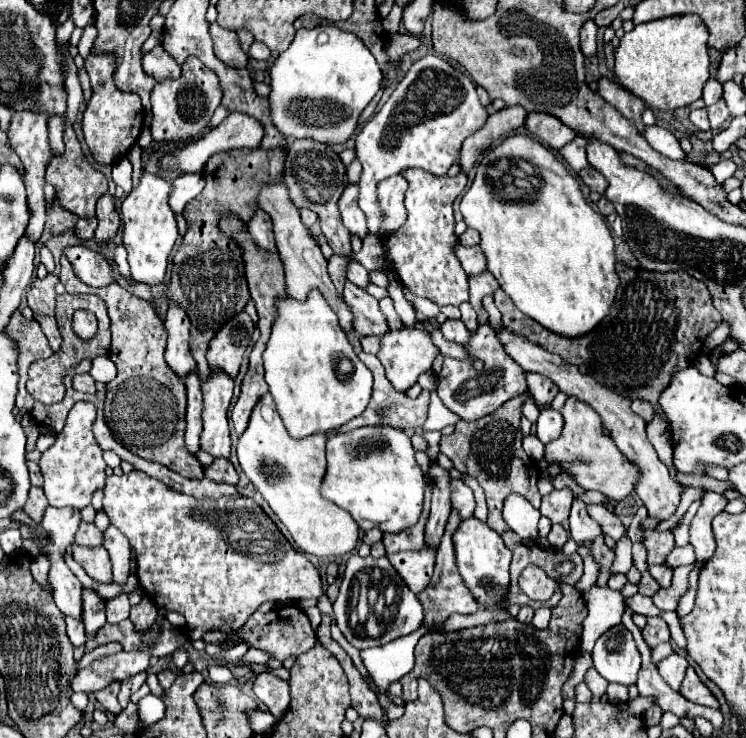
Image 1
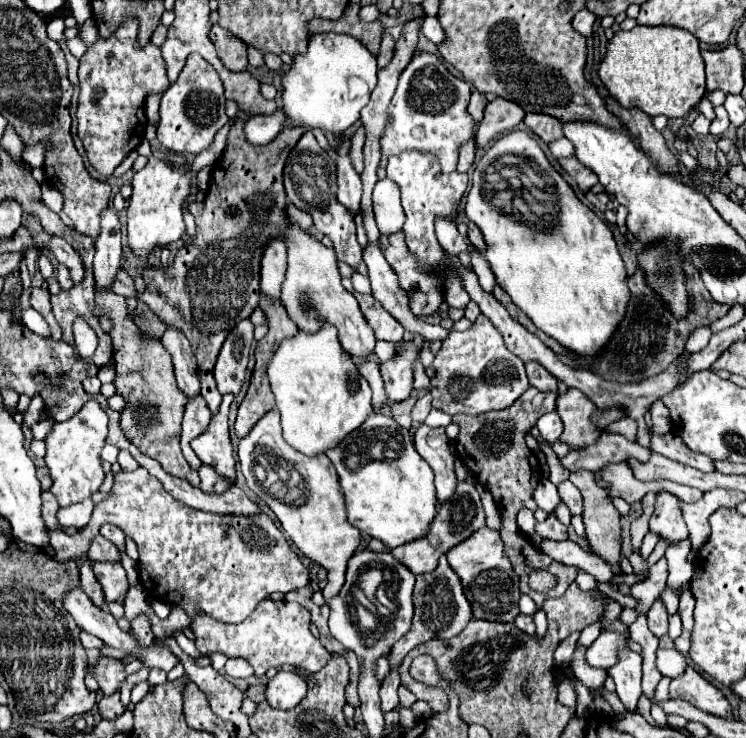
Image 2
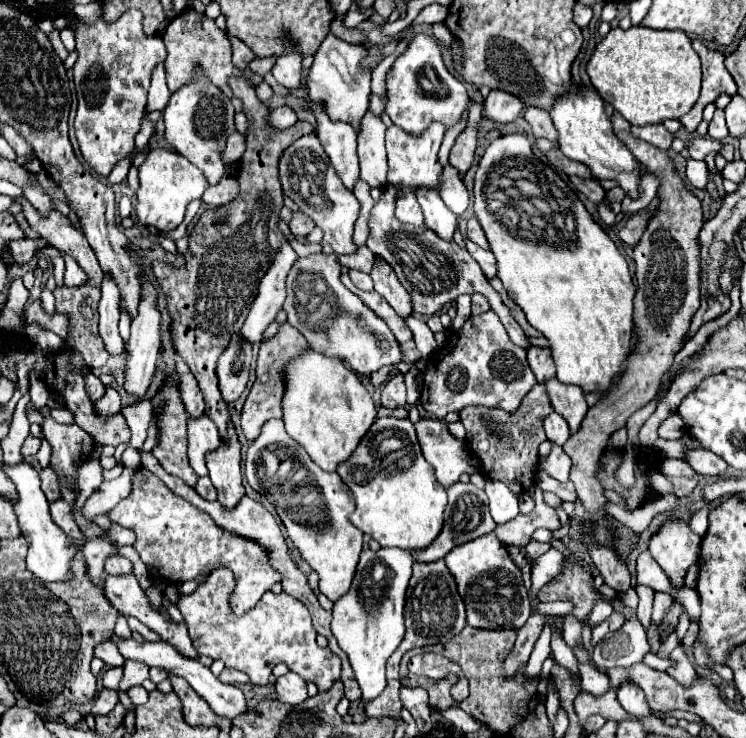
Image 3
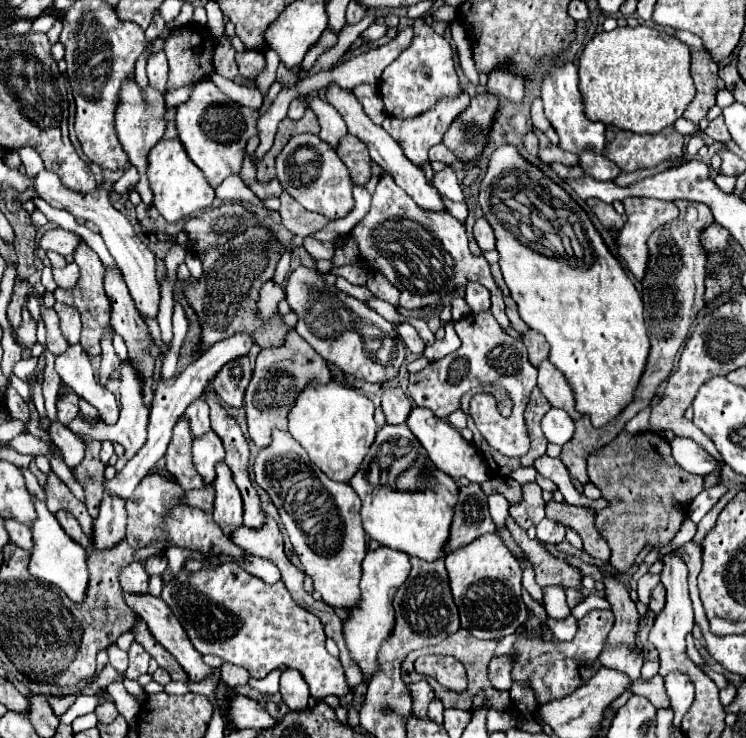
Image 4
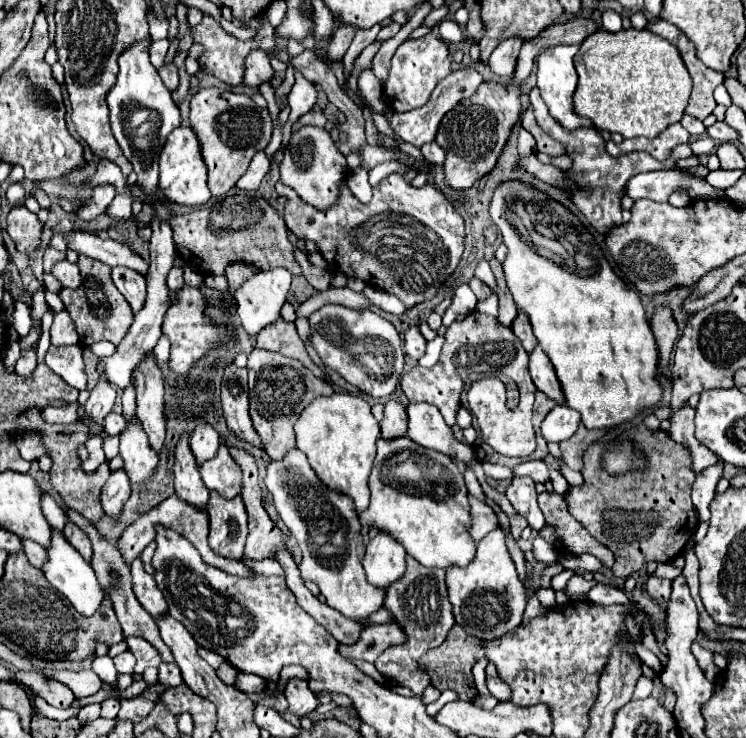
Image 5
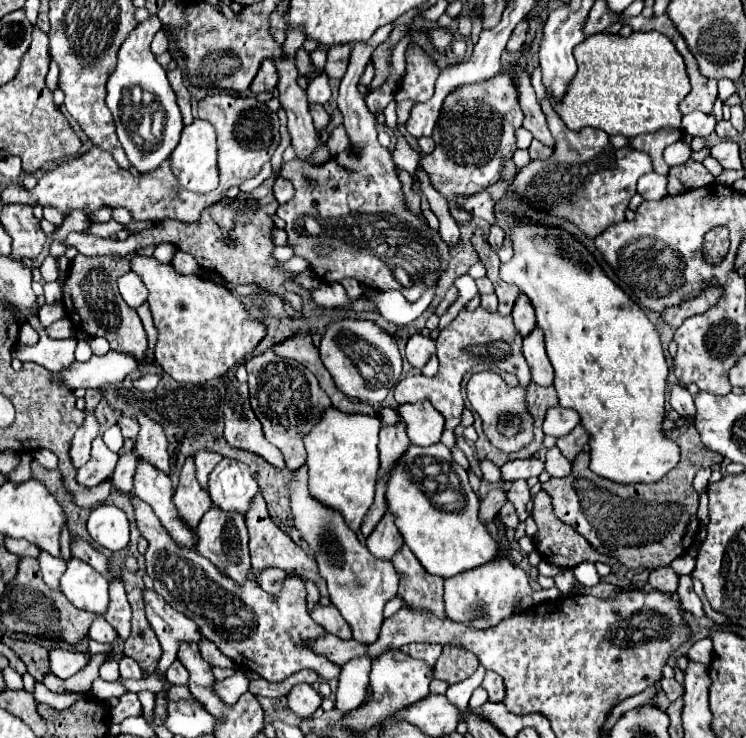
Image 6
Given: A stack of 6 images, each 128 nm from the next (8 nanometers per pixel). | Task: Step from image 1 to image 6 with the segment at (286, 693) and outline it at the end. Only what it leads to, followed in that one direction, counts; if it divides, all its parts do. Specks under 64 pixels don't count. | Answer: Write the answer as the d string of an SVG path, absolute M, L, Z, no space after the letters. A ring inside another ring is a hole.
M296 684L296 688L288 694L288 706L300 718L310 718L320 708L320 702L320 694L308 684Z

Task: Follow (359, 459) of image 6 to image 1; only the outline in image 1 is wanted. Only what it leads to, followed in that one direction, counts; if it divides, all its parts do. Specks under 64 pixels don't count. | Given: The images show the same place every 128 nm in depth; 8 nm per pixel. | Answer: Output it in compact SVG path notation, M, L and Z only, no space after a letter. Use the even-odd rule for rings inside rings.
M314 288L306 302L292 298L280 300L278 314L280 316L272 326L272 336L264 350L264 376L288 434L294 440L302 440L312 434L328 434L338 430L348 420L360 416L372 396L372 374L364 368L364 364L360 364L346 334L338 326L336 314L332 308L328 308L328 302L320 296L320 292Z

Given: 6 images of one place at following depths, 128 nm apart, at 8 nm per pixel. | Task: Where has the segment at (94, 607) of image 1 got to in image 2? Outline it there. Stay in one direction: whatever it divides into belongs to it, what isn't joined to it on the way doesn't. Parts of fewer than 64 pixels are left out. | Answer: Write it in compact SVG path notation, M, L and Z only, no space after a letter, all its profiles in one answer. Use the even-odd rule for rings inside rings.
M84 560L80 566L80 584L94 604L100 604L100 606L104 604L104 594L102 594L102 588L100 588L96 576L94 576L90 560Z

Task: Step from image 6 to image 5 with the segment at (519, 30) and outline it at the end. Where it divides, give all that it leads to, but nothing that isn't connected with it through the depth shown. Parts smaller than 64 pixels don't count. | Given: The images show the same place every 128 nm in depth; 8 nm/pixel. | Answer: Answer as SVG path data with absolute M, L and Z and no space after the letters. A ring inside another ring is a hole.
M510 36L496 46L496 50L492 52L492 56L488 60L494 74L498 74L502 78L512 78L512 72L516 70L516 58L518 58L518 50L520 50L522 42L524 40L520 36Z

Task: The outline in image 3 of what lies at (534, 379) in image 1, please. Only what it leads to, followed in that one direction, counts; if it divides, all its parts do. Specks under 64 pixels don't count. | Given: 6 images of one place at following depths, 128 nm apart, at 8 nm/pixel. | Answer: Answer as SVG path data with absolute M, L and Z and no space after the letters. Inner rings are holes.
M530 346L528 348L528 364L532 368L532 372L536 374L538 382L544 382L546 378L556 376L556 368L554 368L554 360L548 348L540 348L540 346Z

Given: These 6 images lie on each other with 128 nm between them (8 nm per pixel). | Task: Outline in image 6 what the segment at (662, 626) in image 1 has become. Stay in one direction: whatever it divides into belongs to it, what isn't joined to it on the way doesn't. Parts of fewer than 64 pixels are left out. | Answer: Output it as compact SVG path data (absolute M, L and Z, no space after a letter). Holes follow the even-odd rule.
M662 566L662 568L654 568L650 570L648 582L654 590L660 590L664 594L676 594L678 588L678 574L670 568L670 566Z

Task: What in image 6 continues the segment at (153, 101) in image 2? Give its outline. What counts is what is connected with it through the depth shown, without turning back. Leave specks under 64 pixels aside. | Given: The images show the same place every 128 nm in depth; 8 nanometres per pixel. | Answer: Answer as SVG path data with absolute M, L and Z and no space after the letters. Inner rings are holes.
M160 30L160 32L156 32L156 36L152 40L152 54L160 56L164 52L168 52L168 36L164 34L164 30Z

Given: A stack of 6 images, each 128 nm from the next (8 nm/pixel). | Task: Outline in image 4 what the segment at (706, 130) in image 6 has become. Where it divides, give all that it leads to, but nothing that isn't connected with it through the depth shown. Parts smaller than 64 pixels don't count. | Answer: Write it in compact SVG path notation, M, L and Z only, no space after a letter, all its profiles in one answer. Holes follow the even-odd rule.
M680 118L680 120L676 120L674 128L676 128L680 134L684 134L684 136L694 136L694 134L700 130L700 128L698 128L698 124L694 124L694 122L686 120L686 118Z

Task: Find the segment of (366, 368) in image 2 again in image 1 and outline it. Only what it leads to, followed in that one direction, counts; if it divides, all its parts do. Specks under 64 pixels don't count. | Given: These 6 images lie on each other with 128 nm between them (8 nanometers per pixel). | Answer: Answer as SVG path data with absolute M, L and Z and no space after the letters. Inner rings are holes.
M358 352L358 358L364 362L364 366L374 376L374 392L372 392L370 404L362 412L362 416L356 416L354 420L350 420L348 424L344 424L344 428L340 428L336 432L346 432L346 430L360 428L360 426L376 426L376 424L394 424L394 428L402 428L402 430L410 430L410 432L412 430L420 430L422 424L426 422L426 410L428 410L428 402L430 402L430 390L422 390L422 394L416 400L410 400L404 392L396 392L392 388L392 384L388 384L388 378L384 374L384 366L380 364L378 356L366 354L366 352Z

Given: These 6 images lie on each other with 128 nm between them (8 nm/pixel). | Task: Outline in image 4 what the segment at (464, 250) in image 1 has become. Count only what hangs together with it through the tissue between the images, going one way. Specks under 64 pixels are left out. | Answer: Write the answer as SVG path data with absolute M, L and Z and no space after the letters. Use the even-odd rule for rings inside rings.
M330 84L326 96L328 96L328 102L330 102L330 104L340 112L340 116L344 118L344 122L346 122L346 126L348 126L348 132L354 134L354 136L358 136L358 138L368 146L370 158L372 158L378 166L382 166L384 172L388 172L388 174L394 178L394 182L396 182L400 188L404 188L404 192L408 192L408 194L412 196L412 200L416 200L416 204L420 204L420 208L428 208L428 210L436 210L436 212L438 212L440 208L444 208L438 190L428 184L428 180L424 178L424 172L404 156L400 144L398 144L382 126L376 126L372 120L368 120L368 118L364 116L364 110L360 108L360 102L356 100L356 96L352 96L350 90L340 88L338 84Z

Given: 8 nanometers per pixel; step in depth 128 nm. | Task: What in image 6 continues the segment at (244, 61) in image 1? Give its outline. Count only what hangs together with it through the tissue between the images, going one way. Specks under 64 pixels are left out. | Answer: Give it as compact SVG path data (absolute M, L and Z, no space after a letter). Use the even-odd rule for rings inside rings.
M264 60L262 66L260 66L260 72L256 74L250 90L254 94L260 94L260 92L272 92L276 88L276 82L278 82L278 76L276 76L276 66L272 64L272 60Z

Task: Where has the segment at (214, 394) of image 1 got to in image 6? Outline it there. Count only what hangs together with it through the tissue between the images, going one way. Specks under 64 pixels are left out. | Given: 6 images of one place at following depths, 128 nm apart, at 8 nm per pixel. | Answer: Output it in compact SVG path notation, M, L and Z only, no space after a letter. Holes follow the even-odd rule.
M210 508L204 518L200 520L198 528L198 542L196 552L204 558L208 558L222 574L232 578L236 584L244 584L248 580L250 572L250 554L248 554L248 530L242 516L236 516L236 512L220 512L220 508Z

